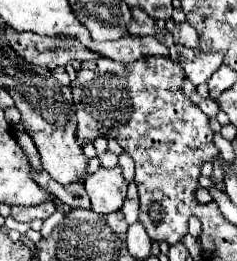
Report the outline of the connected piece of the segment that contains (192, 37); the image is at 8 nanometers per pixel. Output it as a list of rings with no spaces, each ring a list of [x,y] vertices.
[[[188,21],[176,23],[176,27],[172,31],[172,37],[174,37],[174,43],[178,43],[178,45],[198,47],[198,33],[196,33],[196,29]]]

